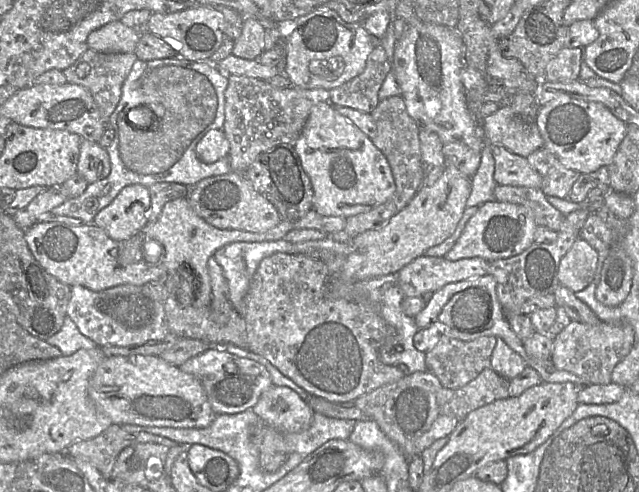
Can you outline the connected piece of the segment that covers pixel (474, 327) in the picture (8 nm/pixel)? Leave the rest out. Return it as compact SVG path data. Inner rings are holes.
M491 274L446 284L434 292L425 307L416 314L415 323L419 329L436 327L441 335L463 341L472 341L484 336L501 337L511 349L524 359L526 366L539 373L542 381L547 383L572 382L577 387L593 385L571 372L557 369L551 358L537 359L527 354L523 341L512 330L498 300L496 286L497 282Z

